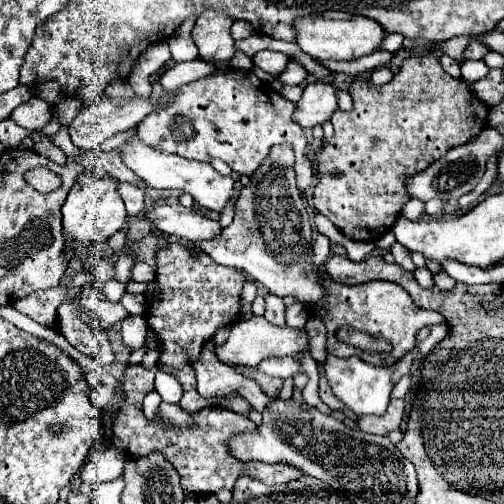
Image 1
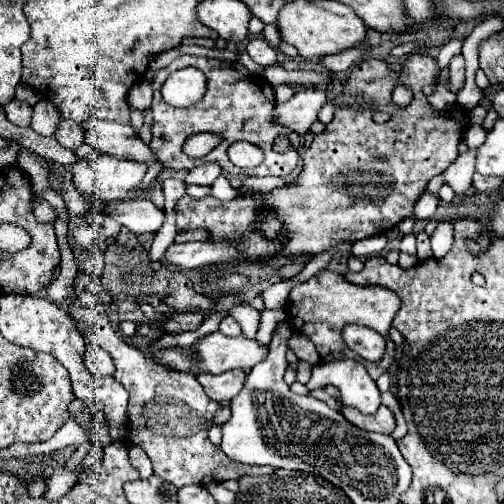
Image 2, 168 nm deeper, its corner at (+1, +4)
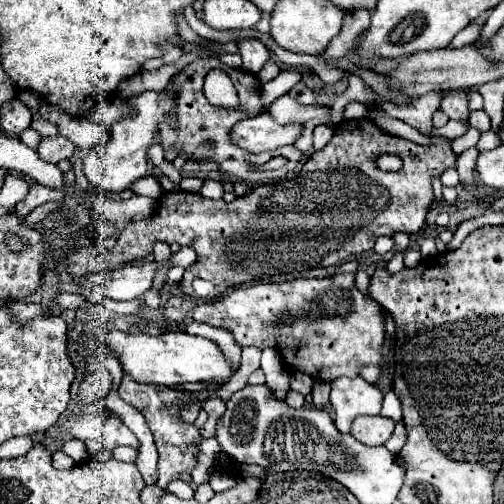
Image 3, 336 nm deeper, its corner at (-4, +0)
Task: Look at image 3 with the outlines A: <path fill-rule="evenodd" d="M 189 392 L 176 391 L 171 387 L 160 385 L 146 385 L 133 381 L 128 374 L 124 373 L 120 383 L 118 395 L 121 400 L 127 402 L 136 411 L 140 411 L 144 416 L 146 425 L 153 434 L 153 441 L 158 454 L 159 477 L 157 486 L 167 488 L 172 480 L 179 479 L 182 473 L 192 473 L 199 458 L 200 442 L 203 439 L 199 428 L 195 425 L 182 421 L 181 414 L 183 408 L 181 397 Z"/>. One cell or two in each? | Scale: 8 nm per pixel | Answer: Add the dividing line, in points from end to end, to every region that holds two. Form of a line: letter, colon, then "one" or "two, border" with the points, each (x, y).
A: one

